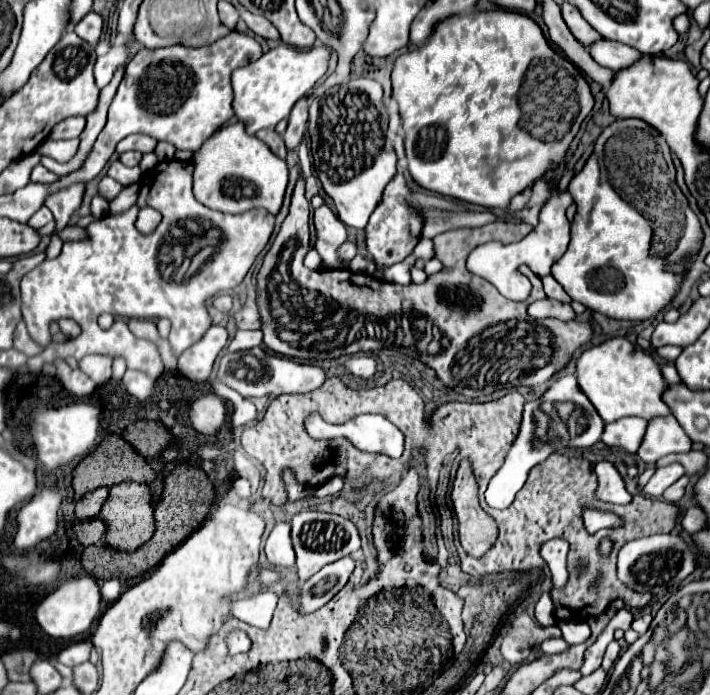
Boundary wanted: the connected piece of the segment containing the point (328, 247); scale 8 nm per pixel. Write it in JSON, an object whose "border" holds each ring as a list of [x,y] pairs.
{"border":[[[321,205],[313,211],[313,223],[317,229],[315,235],[315,251],[321,255],[321,259],[331,265],[331,269],[337,267],[337,247],[347,239],[347,229],[343,221],[331,211],[329,205]]]}

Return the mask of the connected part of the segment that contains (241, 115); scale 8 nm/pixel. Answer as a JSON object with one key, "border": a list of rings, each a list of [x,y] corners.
{"border":[[[277,45],[263,53],[257,61],[233,71],[233,111],[239,121],[245,123],[247,133],[255,135],[259,129],[275,127],[285,119],[299,97],[303,97],[327,71],[329,49],[313,47],[299,51],[289,45]]]}

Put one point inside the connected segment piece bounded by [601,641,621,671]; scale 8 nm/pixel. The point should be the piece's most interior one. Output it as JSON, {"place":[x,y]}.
{"place":[613,650]}

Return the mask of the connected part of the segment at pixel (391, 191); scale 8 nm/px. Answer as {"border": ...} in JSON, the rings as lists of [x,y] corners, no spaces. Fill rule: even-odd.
{"border":[[[399,173],[385,189],[385,197],[381,201],[381,205],[377,205],[377,209],[373,211],[367,227],[365,227],[365,245],[367,251],[373,257],[376,271],[373,277],[385,281],[383,277],[383,269],[403,261],[411,249],[417,245],[417,239],[423,233],[423,225],[425,225],[425,217],[423,211],[425,209],[441,209],[441,211],[449,211],[449,213],[457,213],[457,211],[467,211],[467,207],[459,201],[447,199],[443,195],[431,195],[431,193],[421,193],[421,191],[411,191],[411,187],[407,185],[403,173]]]}

